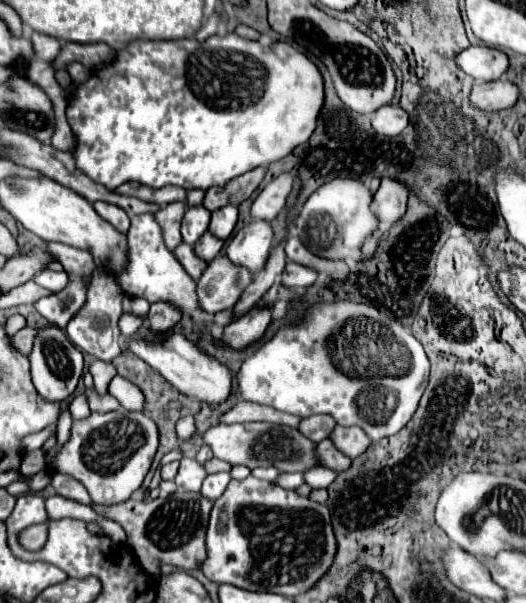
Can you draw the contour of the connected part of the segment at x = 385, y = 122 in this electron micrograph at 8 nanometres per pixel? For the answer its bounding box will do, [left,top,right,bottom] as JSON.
[372,106,408,136]

